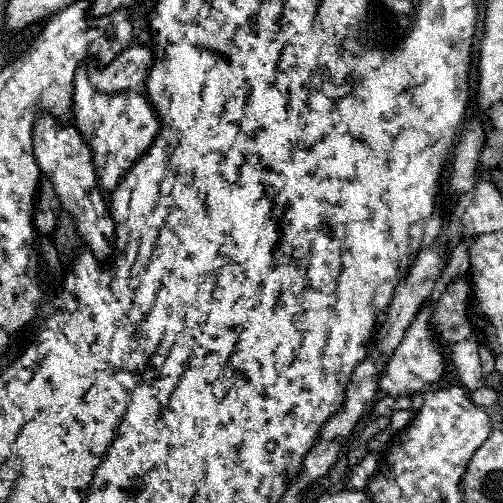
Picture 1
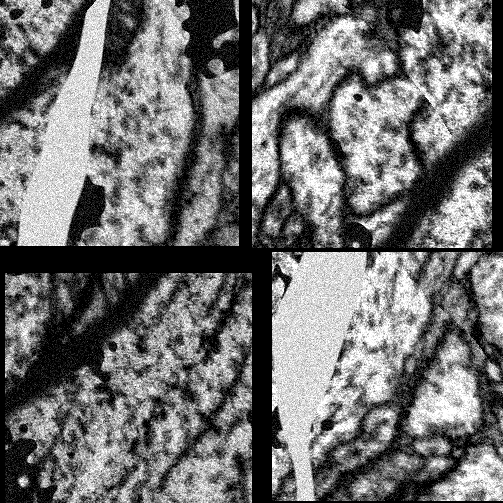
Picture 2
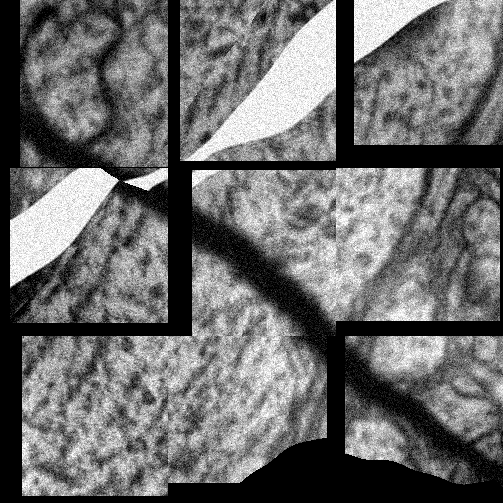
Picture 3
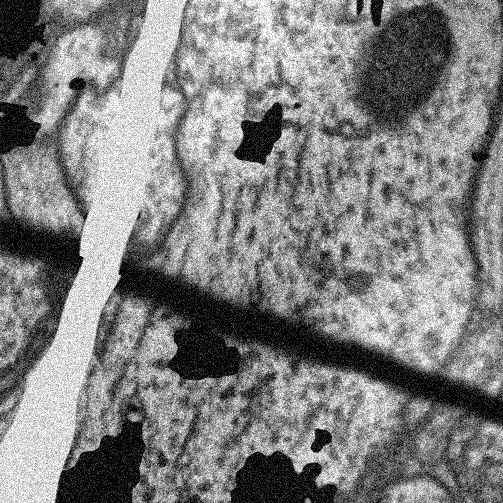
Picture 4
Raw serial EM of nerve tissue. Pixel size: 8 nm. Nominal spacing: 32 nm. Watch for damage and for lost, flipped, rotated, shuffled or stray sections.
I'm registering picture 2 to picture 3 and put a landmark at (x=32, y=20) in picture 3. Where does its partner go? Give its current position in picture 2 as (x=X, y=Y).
(x=340, y=71)

